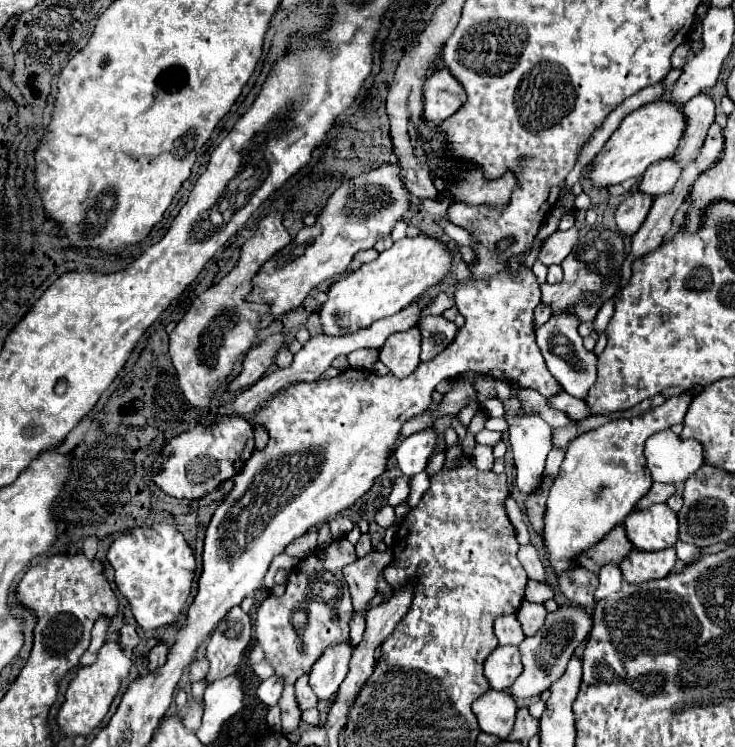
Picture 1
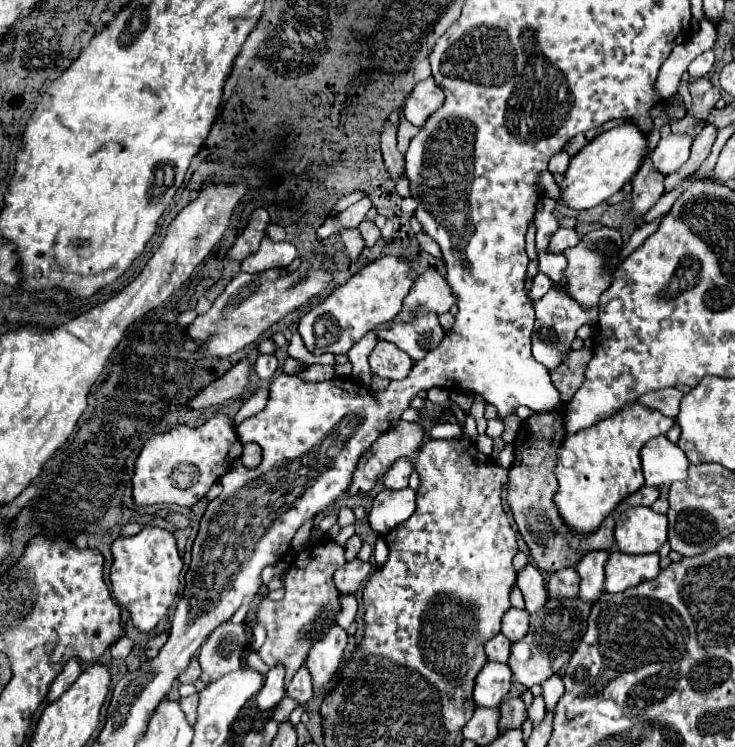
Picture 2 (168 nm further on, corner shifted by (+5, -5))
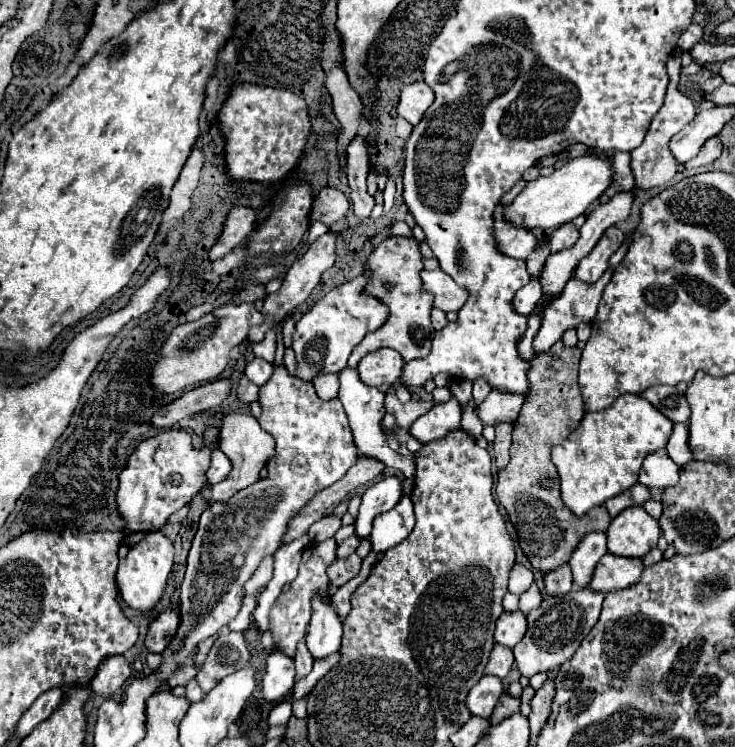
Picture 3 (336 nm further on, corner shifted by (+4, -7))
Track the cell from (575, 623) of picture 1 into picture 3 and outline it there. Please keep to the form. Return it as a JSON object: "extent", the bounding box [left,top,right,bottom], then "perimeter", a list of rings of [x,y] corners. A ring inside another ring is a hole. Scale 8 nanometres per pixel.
{"extent":[514,590,604,678],"perimeter":[[[572,590],[564,596],[548,596],[544,598],[542,606],[528,614],[528,632],[526,636],[514,646],[514,658],[518,672],[526,678],[532,678],[538,672],[548,672],[560,668],[566,660],[574,656],[580,646],[580,640],[592,630],[600,616],[604,594],[586,590]]]}

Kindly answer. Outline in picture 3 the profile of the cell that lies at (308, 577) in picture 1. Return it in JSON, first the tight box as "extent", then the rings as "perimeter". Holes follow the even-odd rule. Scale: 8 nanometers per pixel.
{"extent":[270,538,336,656],"perimeter":[[[330,538],[320,544],[308,544],[302,554],[300,570],[298,576],[292,580],[290,590],[280,594],[270,610],[270,632],[274,638],[274,648],[286,656],[296,654],[296,644],[304,638],[308,622],[310,622],[310,612],[312,612],[312,598],[314,596],[330,596],[330,582],[326,576],[326,568],[336,560],[336,540]]]}

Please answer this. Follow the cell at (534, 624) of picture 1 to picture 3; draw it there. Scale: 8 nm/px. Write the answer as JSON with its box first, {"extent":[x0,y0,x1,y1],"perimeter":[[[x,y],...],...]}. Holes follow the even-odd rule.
{"extent":[494,612,526,648],"perimeter":[[[502,612],[502,616],[496,622],[496,634],[494,640],[498,644],[504,644],[508,648],[514,648],[526,634],[526,616],[516,612]]]}

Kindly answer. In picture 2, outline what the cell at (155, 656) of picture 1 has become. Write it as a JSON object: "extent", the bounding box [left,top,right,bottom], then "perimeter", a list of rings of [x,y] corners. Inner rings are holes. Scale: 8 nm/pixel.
{"extent":[145,632,167,658],"perimeter":[[[165,632],[153,636],[153,638],[147,642],[147,646],[145,646],[145,656],[147,656],[147,658],[153,658],[153,656],[161,650],[161,646],[163,646],[165,642],[167,642],[167,634],[165,634]]]}

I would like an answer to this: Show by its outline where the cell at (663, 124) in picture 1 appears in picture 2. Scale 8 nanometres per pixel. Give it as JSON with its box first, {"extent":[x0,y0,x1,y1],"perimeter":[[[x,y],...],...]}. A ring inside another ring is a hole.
{"extent":[559,124,647,210],"perimeter":[[[619,124],[603,134],[599,134],[585,150],[579,150],[575,156],[571,156],[567,172],[563,174],[563,180],[559,182],[559,204],[571,208],[571,210],[589,210],[601,202],[605,202],[609,196],[621,190],[625,182],[633,178],[633,174],[639,170],[643,156],[647,152],[647,140],[641,130],[633,124]]]}

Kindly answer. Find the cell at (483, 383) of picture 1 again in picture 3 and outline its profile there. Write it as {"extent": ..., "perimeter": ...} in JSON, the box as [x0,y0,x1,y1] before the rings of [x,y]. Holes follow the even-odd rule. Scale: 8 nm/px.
{"extent":[494,422,512,468],"perimeter":[[[498,422],[496,426],[496,440],[494,440],[494,458],[496,466],[506,468],[508,464],[508,450],[512,444],[512,424],[510,422]]]}

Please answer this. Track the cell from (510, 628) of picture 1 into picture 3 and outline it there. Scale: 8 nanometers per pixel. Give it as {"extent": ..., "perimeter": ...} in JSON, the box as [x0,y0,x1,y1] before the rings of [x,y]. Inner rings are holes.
{"extent":[486,644,514,678],"perimeter":[[[494,644],[494,650],[492,650],[490,660],[486,664],[486,674],[494,674],[498,678],[504,678],[510,672],[512,664],[514,664],[512,648],[502,646],[502,644]]]}

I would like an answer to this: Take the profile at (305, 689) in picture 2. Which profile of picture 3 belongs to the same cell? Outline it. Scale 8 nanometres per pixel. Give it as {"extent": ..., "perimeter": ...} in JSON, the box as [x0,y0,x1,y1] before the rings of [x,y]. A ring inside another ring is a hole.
{"extent":[294,640,314,680],"perimeter":[[[304,640],[298,642],[294,662],[296,662],[296,680],[300,680],[300,678],[304,678],[304,676],[310,674],[310,670],[312,670],[312,662],[314,662],[314,660],[312,660],[312,656],[310,656],[310,652],[308,652]]]}

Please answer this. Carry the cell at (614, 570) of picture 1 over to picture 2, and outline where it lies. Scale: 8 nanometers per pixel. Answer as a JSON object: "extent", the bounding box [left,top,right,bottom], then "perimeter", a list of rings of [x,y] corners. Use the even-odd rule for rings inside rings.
{"extent":[575,550,611,602],"perimeter":[[[593,550],[577,562],[575,570],[581,578],[579,582],[579,598],[583,602],[593,602],[603,592],[605,582],[605,560],[609,558],[611,550]]]}

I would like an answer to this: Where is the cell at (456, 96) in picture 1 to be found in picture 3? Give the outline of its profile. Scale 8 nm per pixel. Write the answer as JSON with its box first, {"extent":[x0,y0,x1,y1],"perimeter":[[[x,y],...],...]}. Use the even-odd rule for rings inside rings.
{"extent":[398,80,434,126],"perimeter":[[[424,80],[406,84],[400,94],[398,114],[416,126],[432,102],[434,102],[434,90],[430,90],[430,86]]]}

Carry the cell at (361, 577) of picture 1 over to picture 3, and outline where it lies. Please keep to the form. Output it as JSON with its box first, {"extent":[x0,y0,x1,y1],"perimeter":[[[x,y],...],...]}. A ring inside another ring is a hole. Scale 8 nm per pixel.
{"extent":[328,553,362,588],"perimeter":[[[356,553],[348,558],[336,558],[334,564],[330,564],[330,568],[328,568],[328,578],[330,578],[332,588],[338,588],[338,586],[346,584],[348,580],[352,580],[354,576],[358,576],[360,564],[362,564],[362,560]]]}

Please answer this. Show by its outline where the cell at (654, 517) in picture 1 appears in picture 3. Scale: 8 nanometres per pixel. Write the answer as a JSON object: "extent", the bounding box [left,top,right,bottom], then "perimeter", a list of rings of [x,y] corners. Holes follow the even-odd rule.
{"extent":[606,506,662,558],"perimeter":[[[642,506],[626,508],[612,520],[606,532],[608,552],[616,556],[642,558],[658,544],[660,534],[662,530],[658,520],[652,518]]]}

